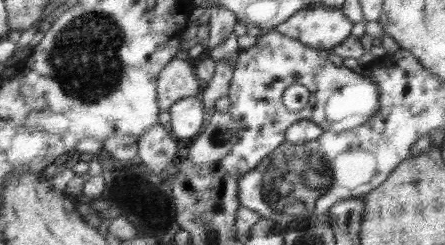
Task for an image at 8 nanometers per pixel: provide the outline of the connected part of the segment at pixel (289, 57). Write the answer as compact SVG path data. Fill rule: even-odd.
M272 29L263 32L253 47L242 50L233 68L230 86L226 95L230 101L230 107L227 112L235 122L238 140L231 148L231 151L219 163L229 175L233 175L237 179L255 169L263 159L267 158L272 151L275 151L285 140L285 128L299 120L312 121L322 127L324 131L341 133L363 125L380 108L380 93L372 79L359 75L355 68L333 64L327 58L327 52L323 49L308 47ZM294 83L305 85L310 93L308 103L297 113L285 109L282 102L283 91Z

